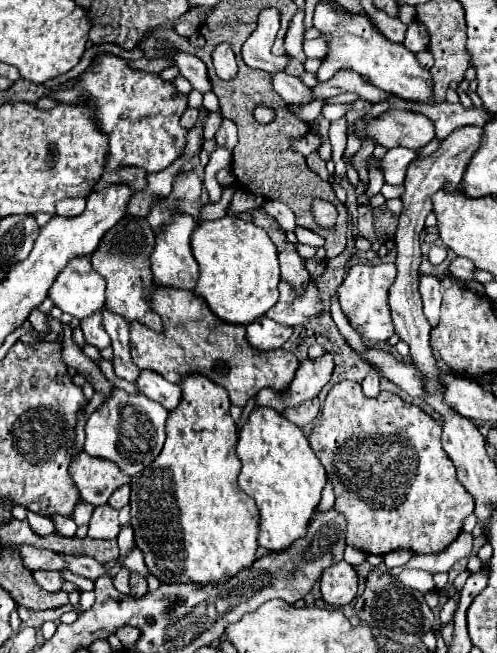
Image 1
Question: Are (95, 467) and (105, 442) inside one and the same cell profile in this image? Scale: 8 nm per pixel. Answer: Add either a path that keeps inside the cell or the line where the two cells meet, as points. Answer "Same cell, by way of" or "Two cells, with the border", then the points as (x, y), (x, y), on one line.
Two cells, with the border (84, 451), (87, 452), (89, 456), (94, 456), (97, 458), (102, 458), (114, 462), (121, 469), (121, 472), (125, 473), (125, 476), (130, 477)

